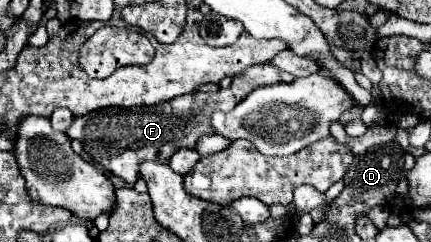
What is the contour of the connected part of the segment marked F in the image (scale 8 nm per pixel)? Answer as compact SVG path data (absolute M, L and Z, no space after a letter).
M253 65L247 69L247 73L235 75L233 83L227 89L219 89L215 93L185 93L181 97L175 97L167 103L151 105L151 107L105 107L95 109L87 115L75 117L71 127L67 129L69 139L79 139L83 143L83 149L107 171L121 177L127 183L135 183L139 179L139 161L167 161L167 157L179 149L179 145L195 147L197 139L207 133L211 135L211 113L215 109L219 111L231 111L251 89L267 83L279 83L281 71L271 65Z

